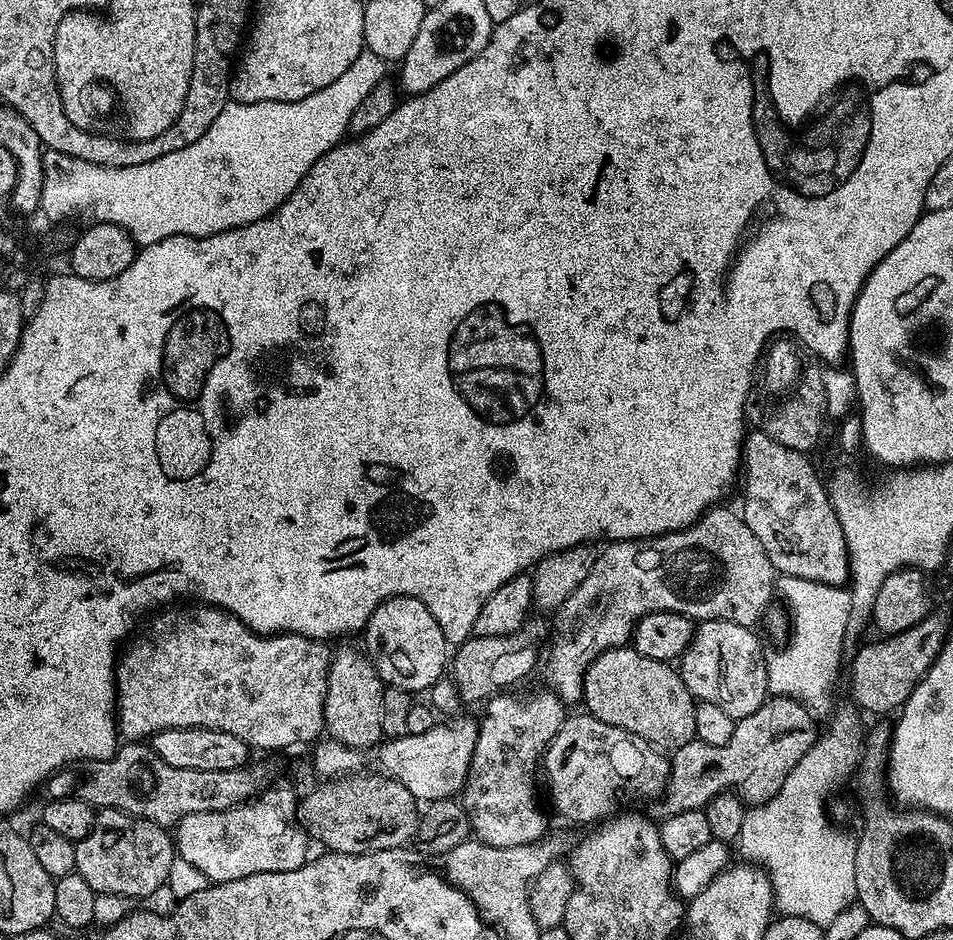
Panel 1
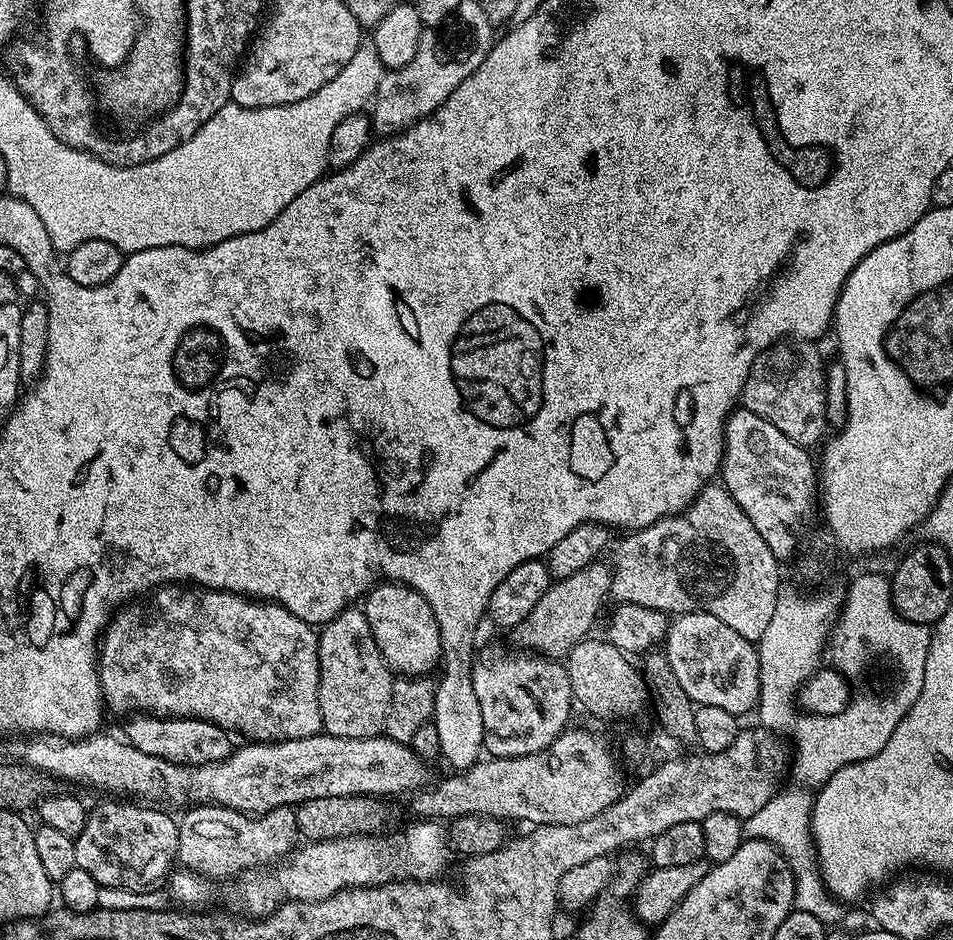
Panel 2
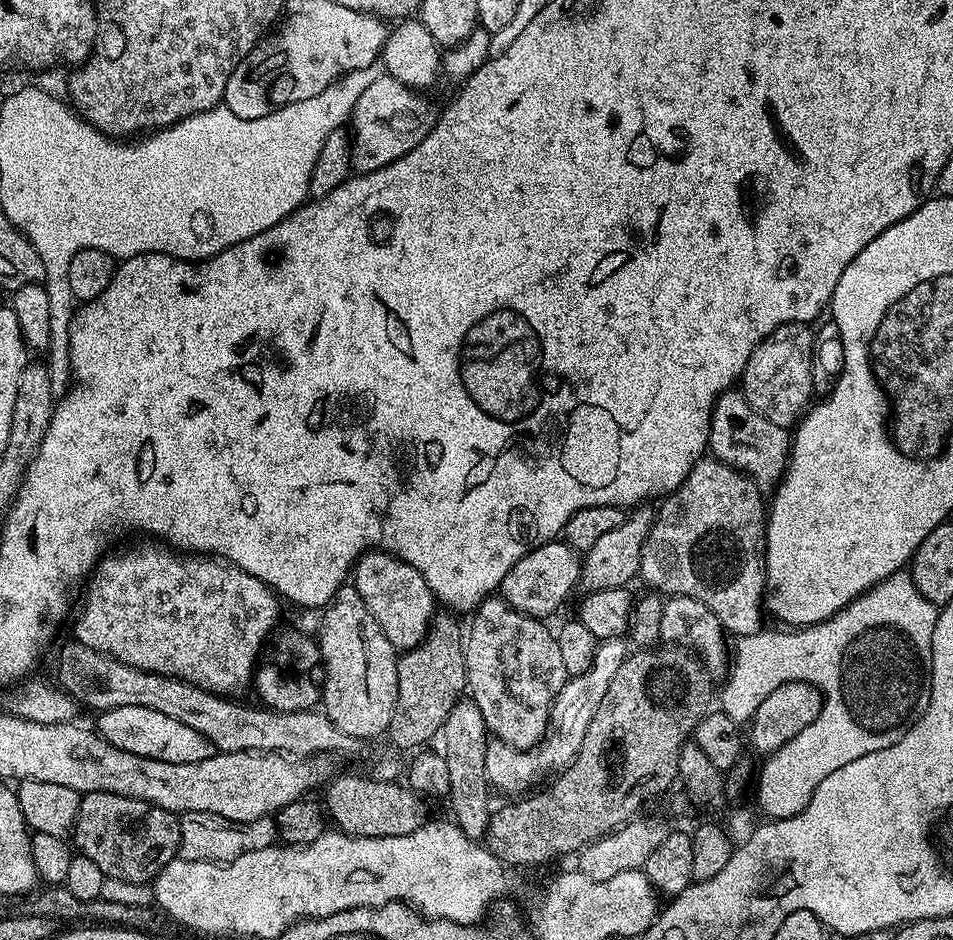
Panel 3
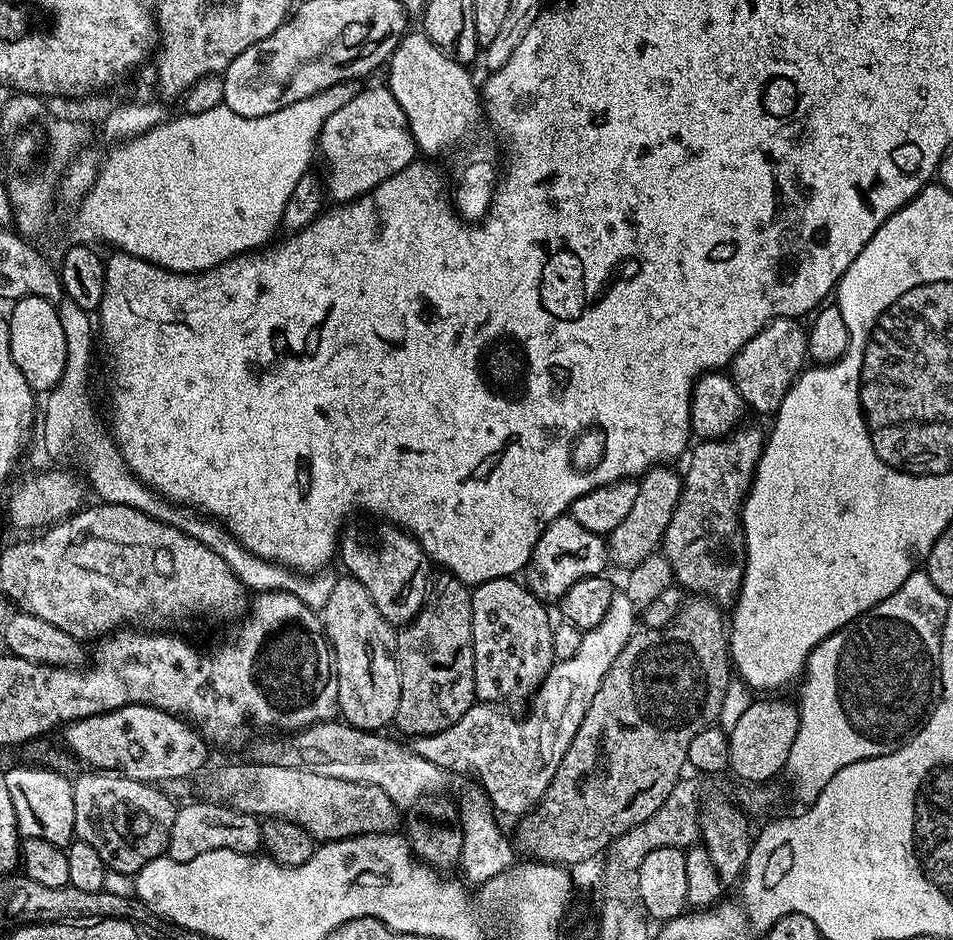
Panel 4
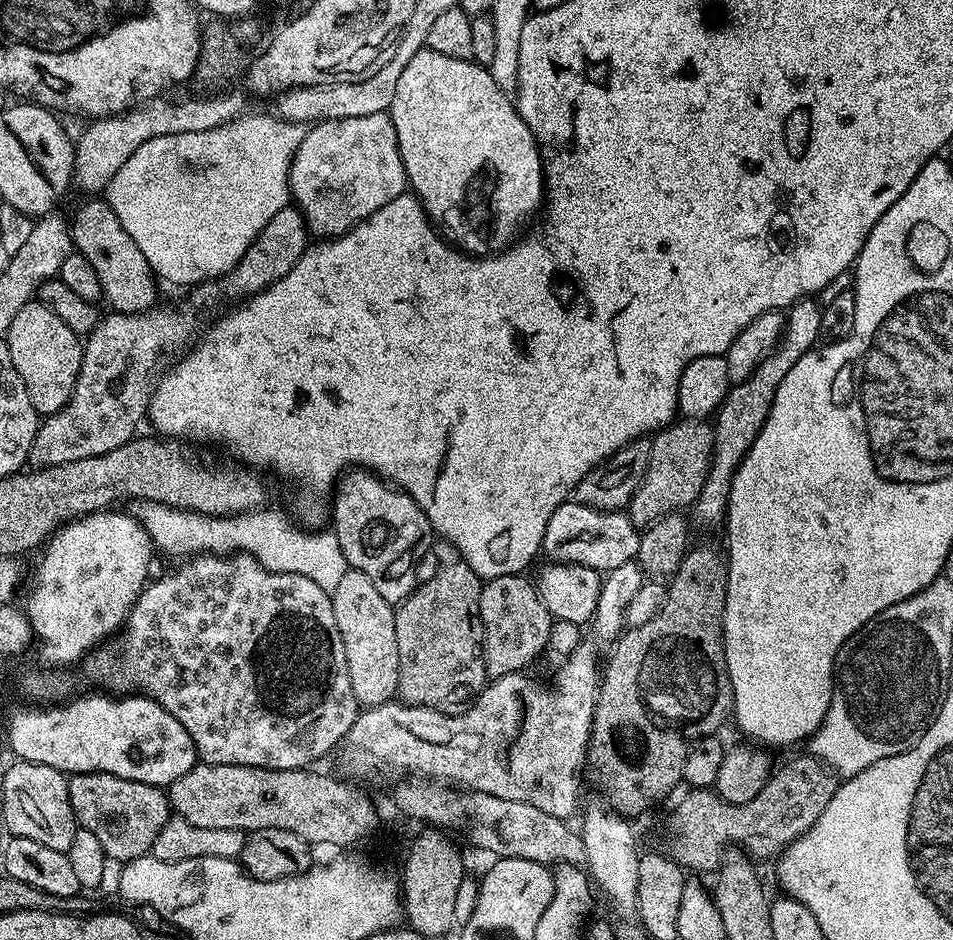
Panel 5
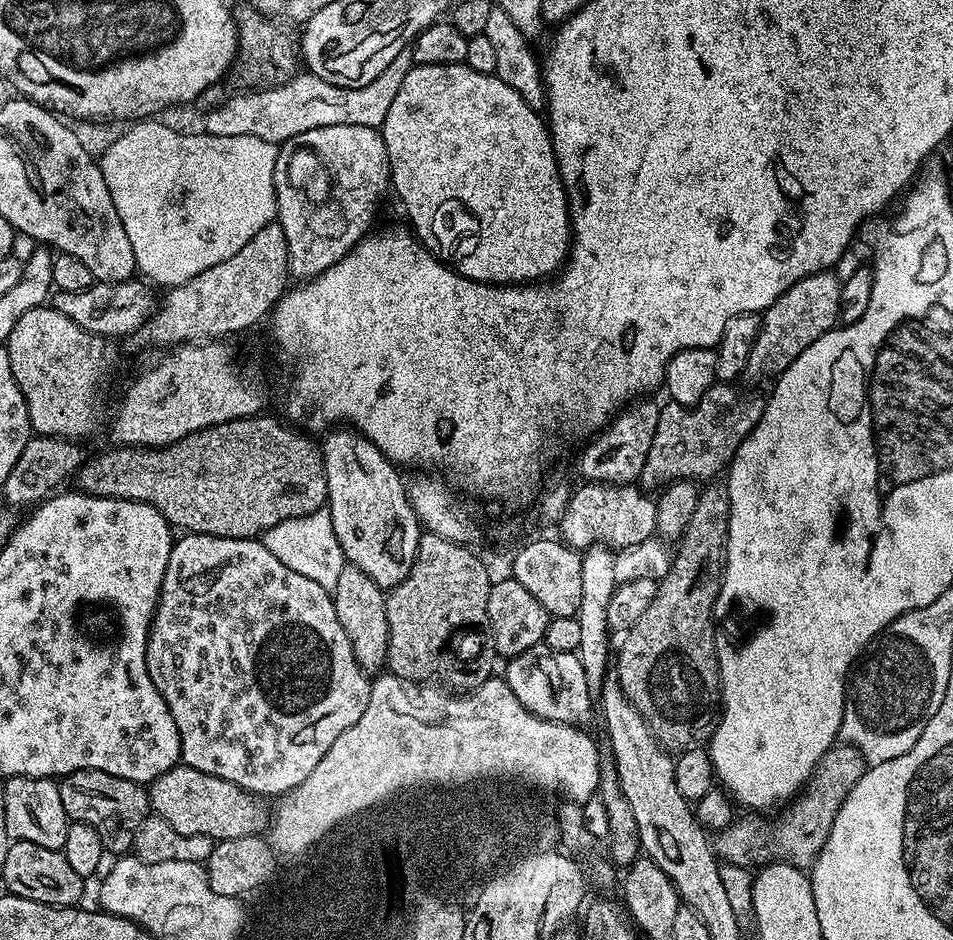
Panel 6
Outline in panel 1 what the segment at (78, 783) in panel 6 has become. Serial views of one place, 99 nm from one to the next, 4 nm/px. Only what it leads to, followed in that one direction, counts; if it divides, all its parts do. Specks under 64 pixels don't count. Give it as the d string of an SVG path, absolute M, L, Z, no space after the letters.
M113 808L99 809L90 834L75 841L75 846L75 872L86 878L90 890L102 895L152 896L172 872L174 840L169 829Z

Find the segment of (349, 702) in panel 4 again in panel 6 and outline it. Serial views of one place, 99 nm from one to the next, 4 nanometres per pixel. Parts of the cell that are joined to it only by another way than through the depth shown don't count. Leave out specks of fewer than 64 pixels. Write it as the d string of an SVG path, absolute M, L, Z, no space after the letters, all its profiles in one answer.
M345 563L342 575L338 577L338 586L331 594L338 622L342 622L342 630L346 630L350 638L350 646L354 650L356 660L365 672L379 673L385 667L388 658L385 589L379 588L374 578L358 570L358 566Z

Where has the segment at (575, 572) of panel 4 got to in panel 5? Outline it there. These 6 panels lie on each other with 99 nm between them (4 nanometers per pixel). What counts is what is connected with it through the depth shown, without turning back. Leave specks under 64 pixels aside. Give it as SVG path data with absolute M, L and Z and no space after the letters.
M565 502L550 514L550 522L546 522L542 552L557 564L590 566L598 573L607 574L618 566L633 563L639 545L640 532L623 511L603 512L585 504Z

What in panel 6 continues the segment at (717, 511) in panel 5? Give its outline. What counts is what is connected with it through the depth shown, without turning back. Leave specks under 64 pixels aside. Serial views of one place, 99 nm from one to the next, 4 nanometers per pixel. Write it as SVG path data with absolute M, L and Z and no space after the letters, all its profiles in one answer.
M832 270L810 274L806 278L794 282L794 286L790 286L790 290L783 292L769 308L764 309L760 316L760 329L756 335L756 341L752 344L748 361L742 373L743 379L748 379L752 384L760 384L767 376L779 377L780 373L788 369L790 362L794 362L794 358L798 358L798 354L802 354L802 350L806 350L806 346L810 346L810 342L818 342L818 338L822 338L827 332L837 327L840 319L842 280L839 275L836 277L836 274Z

